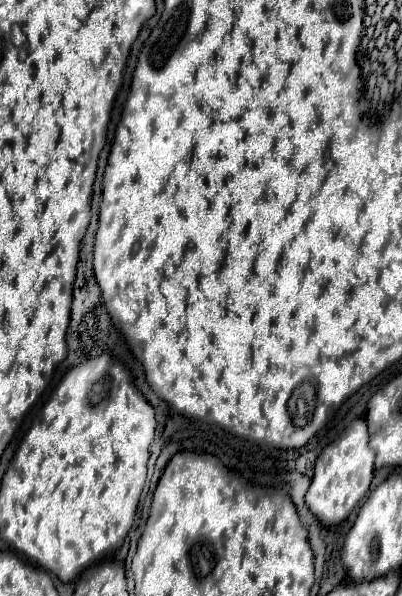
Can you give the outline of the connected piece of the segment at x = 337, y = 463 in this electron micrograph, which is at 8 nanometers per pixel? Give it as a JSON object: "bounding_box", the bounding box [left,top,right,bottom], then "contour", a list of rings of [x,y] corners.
{"bounding_box":[305,419,375,525],"contour":[[[355,419],[317,457],[315,475],[305,495],[305,505],[317,517],[317,521],[321,521],[323,525],[339,525],[349,517],[355,505],[369,491],[369,485],[373,479],[373,461],[375,461],[375,453],[369,447],[369,431],[365,425],[365,419]]]}

